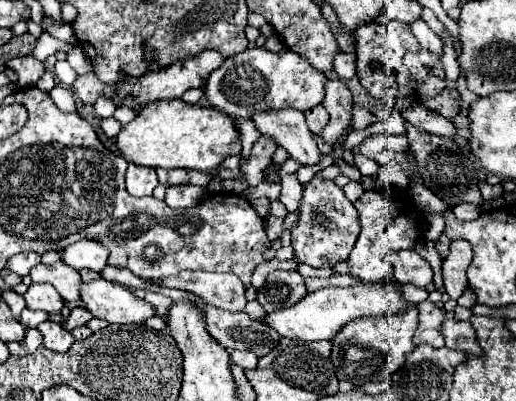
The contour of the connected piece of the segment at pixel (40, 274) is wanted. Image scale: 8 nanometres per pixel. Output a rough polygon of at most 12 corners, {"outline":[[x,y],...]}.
{"outline":[[65,262],[37,264],[33,282],[49,282],[65,302],[79,298],[81,276]]}

